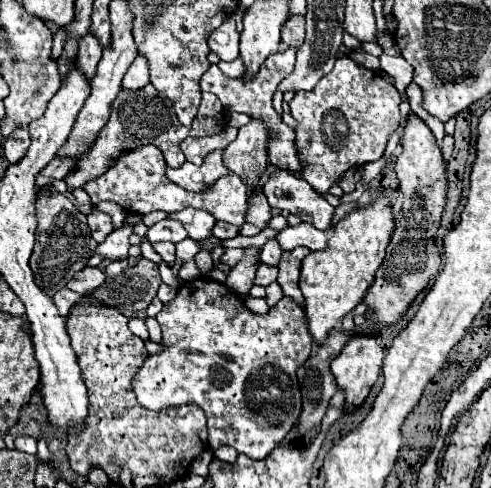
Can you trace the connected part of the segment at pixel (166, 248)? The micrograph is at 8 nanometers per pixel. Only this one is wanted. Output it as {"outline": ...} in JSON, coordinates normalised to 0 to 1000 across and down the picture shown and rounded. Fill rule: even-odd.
{"outline":[[[334,494],[334,498],[310,498],[314,514],[338,535],[338,539],[350,539],[354,535],[354,498],[346,494]]]}

